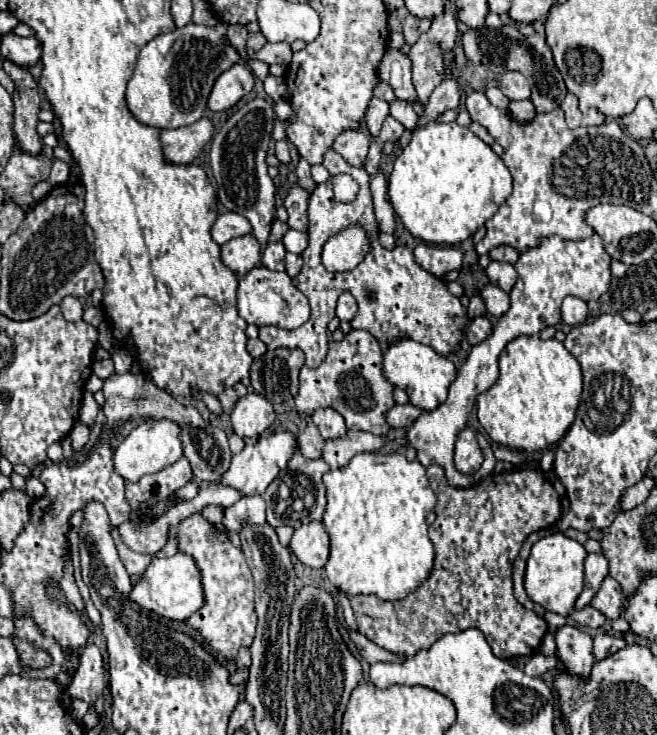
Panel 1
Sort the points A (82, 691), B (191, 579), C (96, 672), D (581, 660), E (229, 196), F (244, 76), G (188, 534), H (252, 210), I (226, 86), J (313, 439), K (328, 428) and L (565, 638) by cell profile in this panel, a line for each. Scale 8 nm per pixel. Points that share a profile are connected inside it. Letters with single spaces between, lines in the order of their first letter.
A C
B
D L
E H
F I
G
J
K

